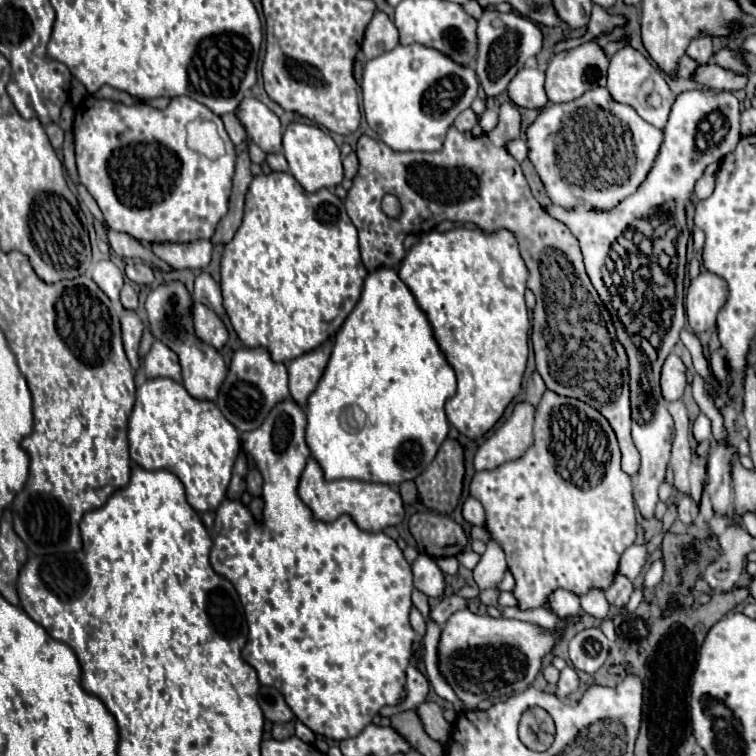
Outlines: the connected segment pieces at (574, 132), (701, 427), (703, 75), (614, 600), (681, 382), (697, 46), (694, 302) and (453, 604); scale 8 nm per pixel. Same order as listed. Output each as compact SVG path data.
M594 88L566 104L548 104L534 124L526 130L530 162L542 178L552 204L564 208L598 208L606 210L630 196L646 178L662 144L662 130L642 120L628 104L618 104L606 88Z
M698 414L698 418L696 418L696 422L694 422L694 436L696 436L696 440L700 442L700 446L704 446L702 442L706 442L708 438L712 438L712 422L710 422L710 418L706 416L706 414Z
M702 64L698 70L696 70L696 82L702 84L702 86L710 86L710 88L716 88L716 90L738 90L738 88L744 88L746 86L746 76L742 74L732 74L716 64Z
M618 574L616 580L612 582L612 586L606 590L606 598L608 598L608 602L612 606L620 606L622 608L628 602L632 590L634 590L632 582L624 574Z
M670 354L668 360L664 362L660 382L662 382L662 394L666 402L674 402L682 398L686 388L686 366L676 354Z
M700 34L698 38L694 38L686 50L688 56L692 56L698 62L708 62L712 58L712 36L708 34Z
M702 270L686 292L686 316L692 330L696 334L716 330L716 314L720 314L720 306L724 306L726 300L728 286L724 286L724 278L716 278L716 274Z
M450 594L450 596L444 596L442 598L442 602L432 610L432 620L436 622L436 624L444 624L456 610L462 610L464 606L466 606L468 602L466 602L466 598L462 598L462 596L458 596L458 594Z

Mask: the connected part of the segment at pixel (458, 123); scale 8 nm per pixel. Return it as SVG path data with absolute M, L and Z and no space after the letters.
M464 110L456 120L454 120L454 126L460 130L460 132L470 132L474 126L476 126L478 118L472 110Z

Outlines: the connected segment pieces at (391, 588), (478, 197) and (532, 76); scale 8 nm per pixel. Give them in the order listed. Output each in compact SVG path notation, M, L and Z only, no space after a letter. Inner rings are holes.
M284 400L284 402L276 404L260 428L242 434L242 446L254 458L254 462L256 462L256 466L258 466L258 470L262 472L262 478L264 478L262 522L256 522L250 508L244 506L242 502L224 500L216 510L216 522L214 522L214 528L212 528L214 546L212 546L212 552L210 552L212 568L222 578L228 578L232 582L232 586L236 586L236 592L238 592L240 602L244 606L244 614L246 614L246 622L248 622L248 642L242 650L242 658L258 672L258 678L260 678L262 684L274 686L276 690L280 690L284 694L286 704L290 706L290 710L294 712L298 722L308 726L312 732L316 732L320 736L326 736L330 740L336 740L336 742L344 740L344 738L354 738L374 720L376 712L382 706L394 706L406 696L406 690L404 690L406 668L410 664L412 644L416 640L416 632L410 626L410 610L412 610L410 594L412 594L412 588L414 588L412 568L406 562L406 558L404 558L402 550L398 548L398 544L392 538L388 538L384 532L360 530L356 526L356 522L352 522L352 516L348 516L348 514L340 516L332 524L320 522L320 520L312 518L312 510L308 510L308 506L304 506L304 502L300 502L300 496L296 494L296 482L300 482L300 474L304 472L304 466L310 458L308 444L304 442L304 408L302 406L298 406L292 400Z
M506 102L498 110L498 126L492 132L486 132L478 138L466 138L456 128L448 130L446 142L438 152L394 152L382 140L374 140L370 136L362 136L356 146L356 154L360 160L358 174L354 178L352 188L344 200L346 212L360 236L360 254L362 262L368 270L378 266L398 266L400 258L404 258L402 242L408 234L424 234L436 228L444 220L452 222L474 222L482 230L498 230L508 228L516 234L520 244L520 254L530 270L528 288L536 294L536 308L534 308L534 326L532 326L532 344L536 354L536 370L546 382L546 388L568 398L582 400L596 408L616 432L620 450L622 450L622 470L626 474L638 474L638 450L630 436L630 392L626 382L626 352L622 344L616 340L614 326L610 320L608 310L604 308L602 300L598 298L590 278L586 276L582 254L578 248L578 240L570 234L570 230L546 214L546 210L536 202L532 196L528 182L520 164L510 156L506 144L510 140L520 138L520 112L514 104ZM386 194L394 194L400 200L402 212L398 218L388 218L382 212L382 198Z
M522 68L508 84L508 96L520 108L544 108L548 104L548 96L544 94L544 72Z

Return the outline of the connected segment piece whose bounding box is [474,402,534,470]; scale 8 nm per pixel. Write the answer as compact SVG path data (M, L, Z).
M528 402L516 404L512 416L478 448L474 456L476 470L494 470L504 462L522 458L532 446L532 426L534 426L534 406Z

